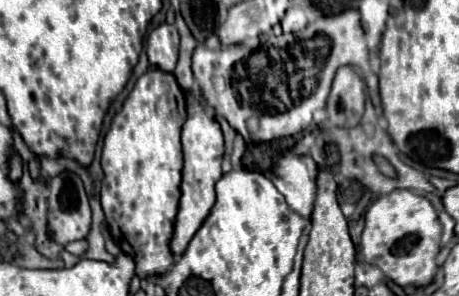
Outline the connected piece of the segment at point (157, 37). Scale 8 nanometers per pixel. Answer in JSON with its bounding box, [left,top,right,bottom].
[147,24,179,72]

